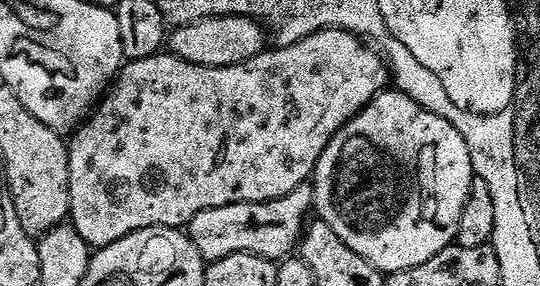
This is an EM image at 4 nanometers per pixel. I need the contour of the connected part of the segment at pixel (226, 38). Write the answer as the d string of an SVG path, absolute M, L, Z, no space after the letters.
M209 17L177 26L169 34L168 49L173 56L200 67L232 67L264 52L268 42L262 32L263 26L250 17Z

